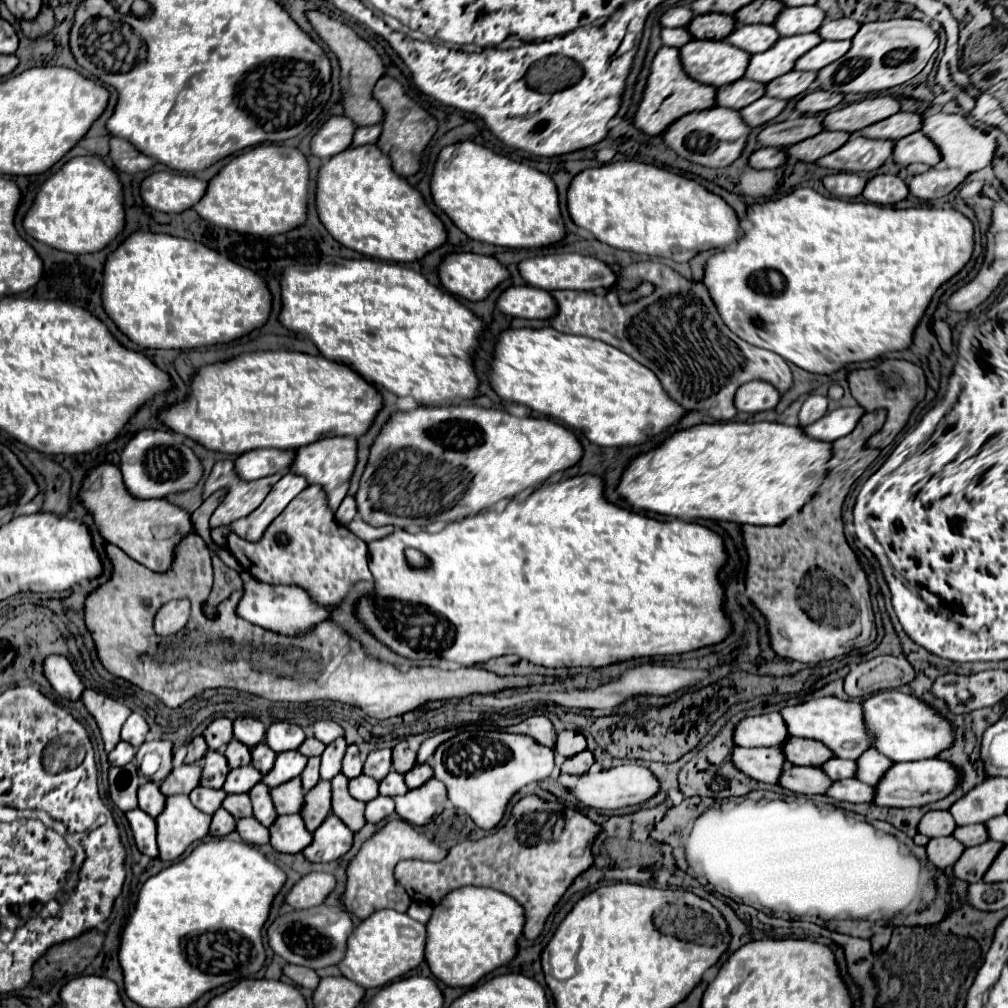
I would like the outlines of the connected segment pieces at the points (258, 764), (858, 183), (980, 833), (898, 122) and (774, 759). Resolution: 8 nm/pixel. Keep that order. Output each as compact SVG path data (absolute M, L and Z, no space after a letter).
M260 743L260 745L252 747L252 765L254 765L262 775L272 769L274 761L276 761L276 753L270 751L268 745Z
M834 173L822 179L824 187L834 195L834 197L858 197L864 187L866 179L862 179L858 173Z
M984 823L964 825L964 827L958 827L954 831L954 837L958 841L962 841L966 847L974 847L974 845L980 845L980 843L988 841L988 831L986 831L986 825Z
M896 113L894 117L888 117L880 123L874 123L854 135L862 137L874 137L874 139L892 139L898 141L900 137L906 137L910 133L916 133L922 129L922 115L920 113Z
M736 747L732 749L732 761L752 779L770 785L778 785L778 779L786 769L786 757L780 747L760 747L760 749Z

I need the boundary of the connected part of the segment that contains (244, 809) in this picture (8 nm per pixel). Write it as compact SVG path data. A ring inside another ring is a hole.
M228 795L222 803L222 807L232 813L232 817L242 819L242 817L252 817L252 803L248 795Z

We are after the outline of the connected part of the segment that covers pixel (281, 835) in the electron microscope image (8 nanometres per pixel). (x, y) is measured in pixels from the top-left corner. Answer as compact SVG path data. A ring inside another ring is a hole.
M280 815L270 827L270 843L276 851L300 853L312 843L312 833L298 815Z

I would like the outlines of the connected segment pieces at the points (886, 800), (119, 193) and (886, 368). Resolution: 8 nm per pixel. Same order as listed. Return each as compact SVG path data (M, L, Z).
M924 759L924 761L912 761L912 763L896 763L878 783L876 787L876 799L874 805L882 807L922 807L928 803L936 803L950 793L956 791L960 785L960 769L952 765L950 761L942 759Z
M74 157L54 171L40 187L36 203L24 219L28 235L76 255L102 251L122 233L124 225L124 189L118 171L98 157Z
M890 359L890 361L884 361L878 367L872 367L872 369L852 371L848 375L848 383L850 383L852 397L866 411L874 411L874 409L880 409L880 407L886 407L888 409L888 419L886 419L884 427L868 441L870 447L878 447L878 449L888 447L896 439L896 435L906 425L912 409L924 399L926 385L928 385L926 383L926 373L918 365L914 365L910 361L904 361L904 359Z

